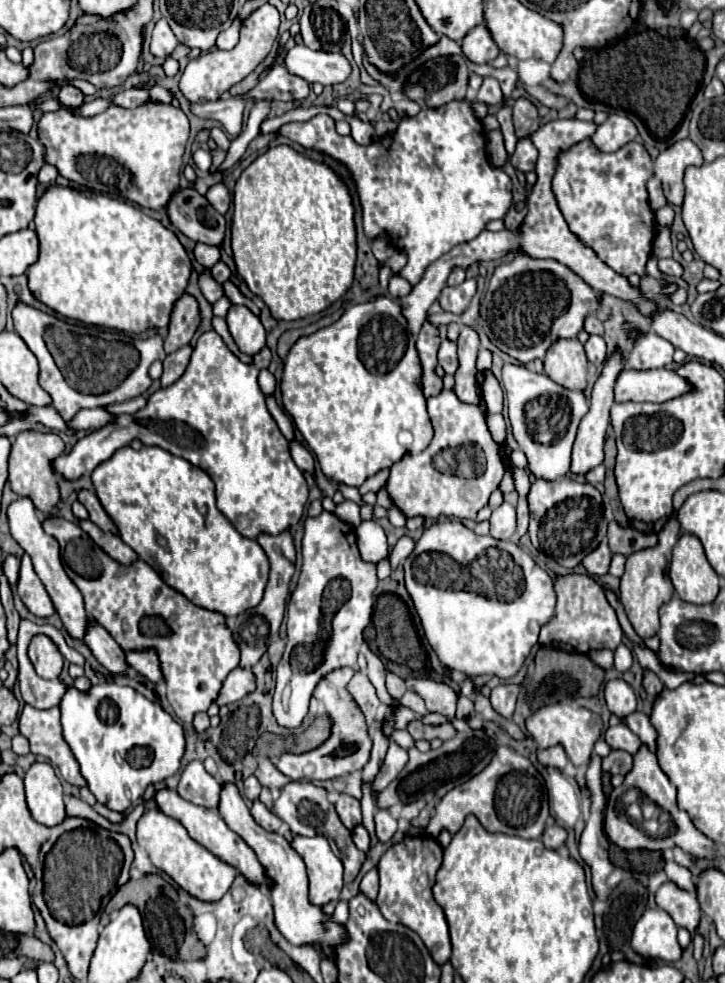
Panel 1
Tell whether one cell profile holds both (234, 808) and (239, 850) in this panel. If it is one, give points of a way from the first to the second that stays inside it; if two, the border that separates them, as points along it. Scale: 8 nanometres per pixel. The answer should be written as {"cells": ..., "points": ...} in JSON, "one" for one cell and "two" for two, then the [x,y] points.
{"cells":"two","points":[[217,810],[217,813],[227,824],[227,827],[237,833],[255,851],[255,855],[259,858],[259,863],[263,865]]}

